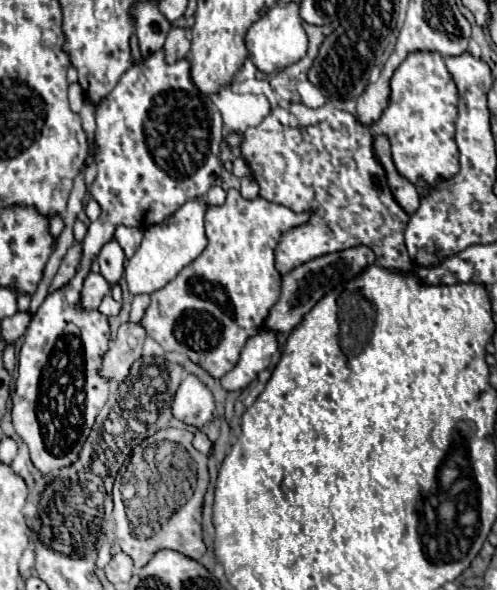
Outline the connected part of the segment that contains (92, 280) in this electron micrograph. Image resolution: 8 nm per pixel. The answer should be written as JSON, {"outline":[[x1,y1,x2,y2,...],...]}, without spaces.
{"outline":[[91,272,87,276,87,280,83,284,83,292,81,292,81,304,83,304,83,308,95,310,101,304,101,300,103,300,105,294,109,294,109,282,101,274]]}

